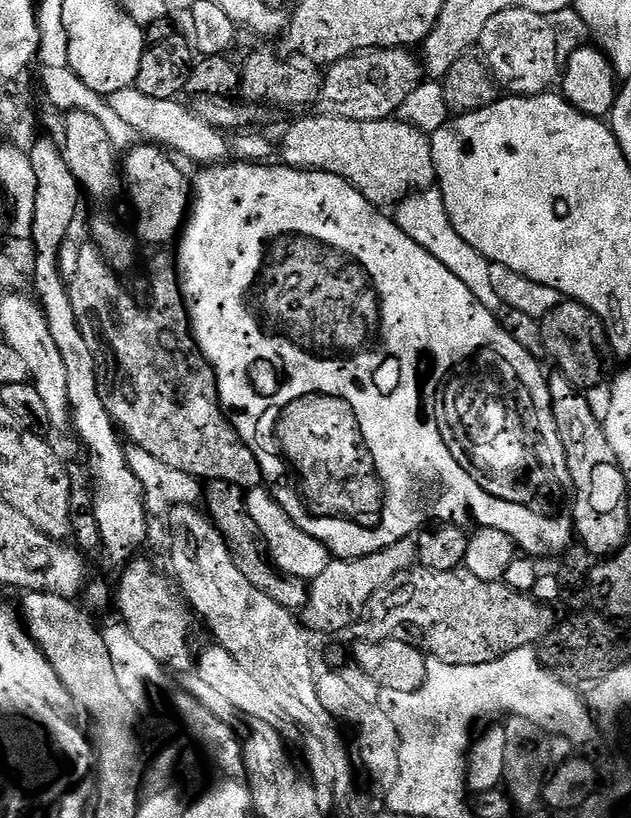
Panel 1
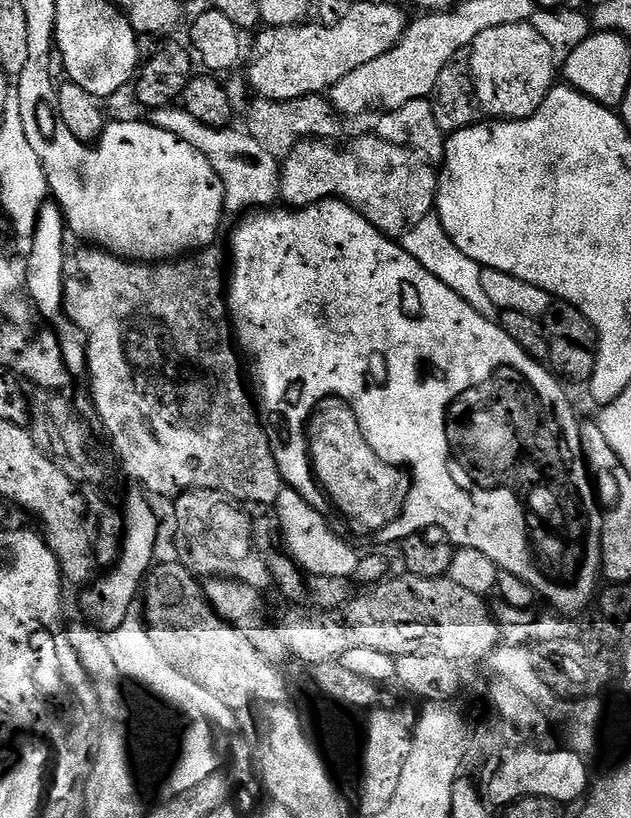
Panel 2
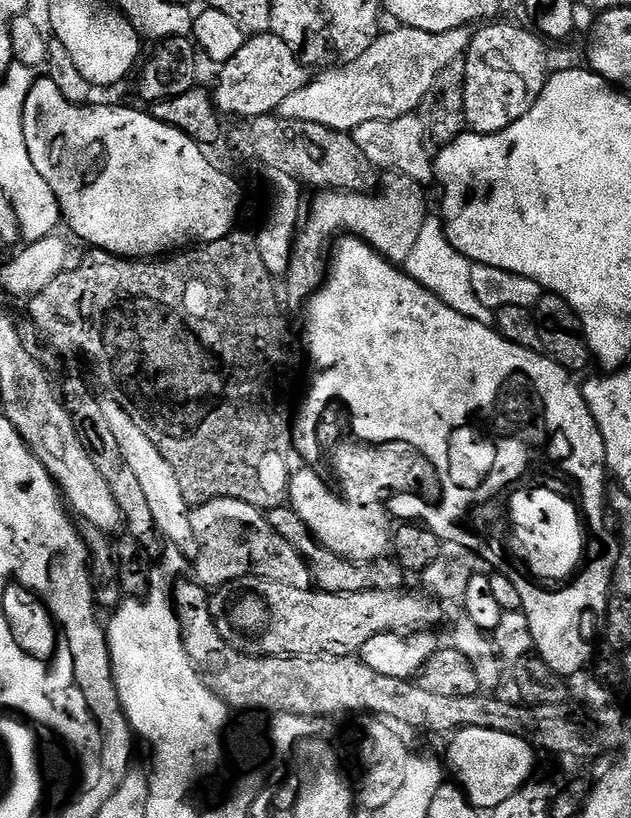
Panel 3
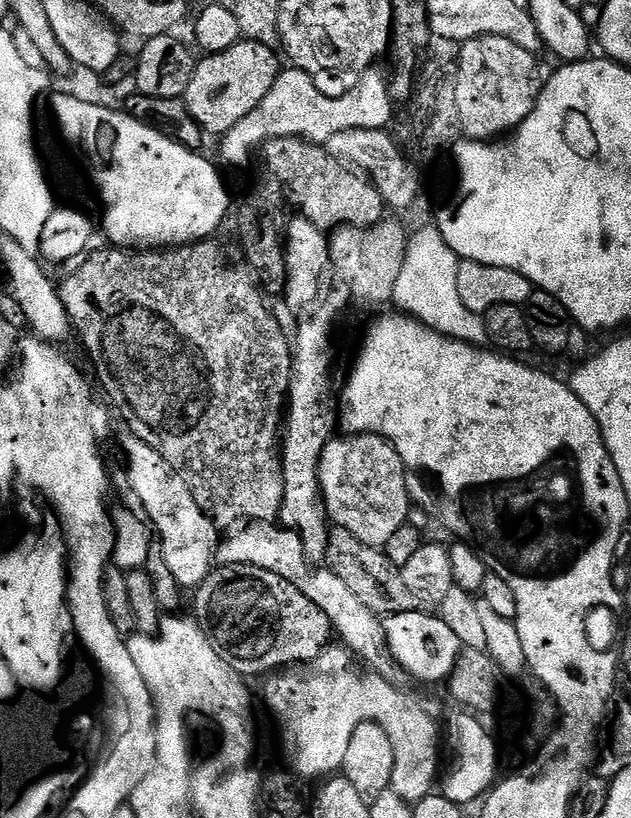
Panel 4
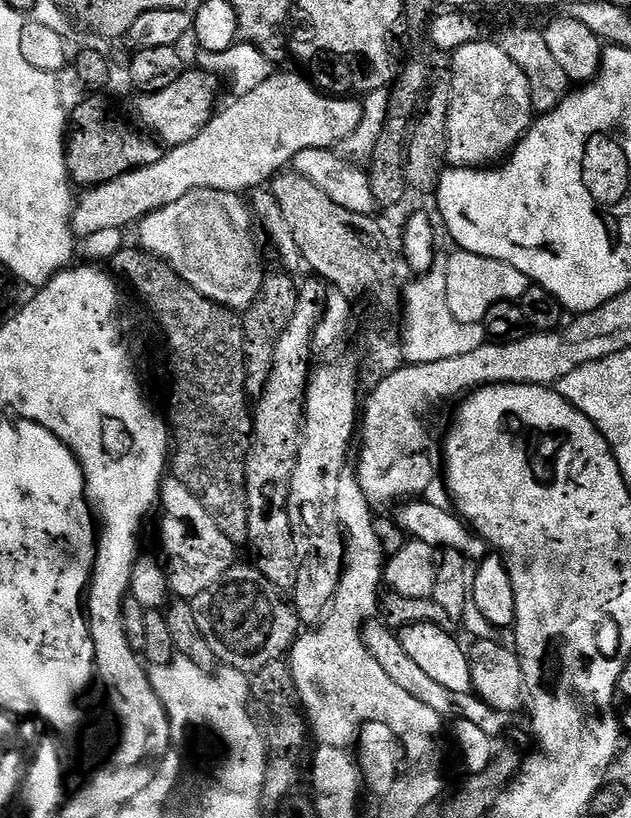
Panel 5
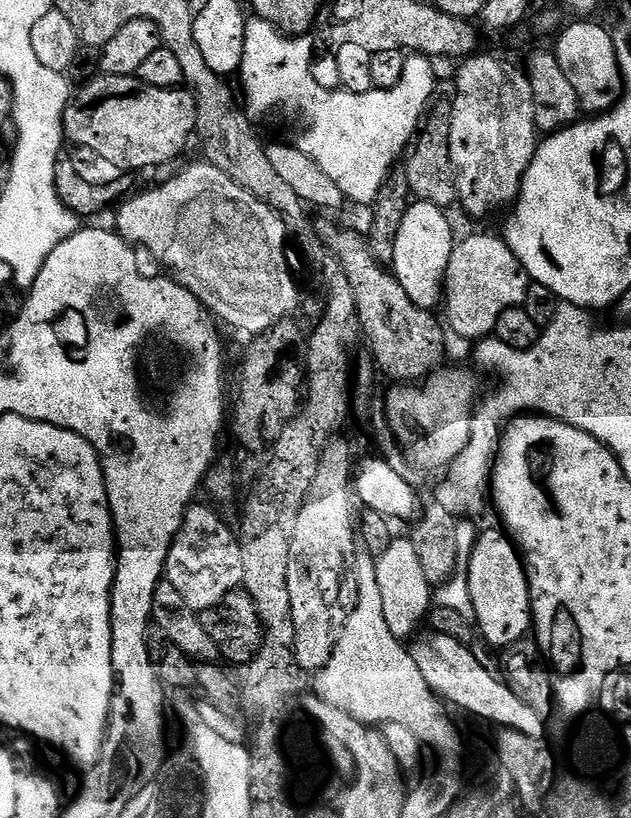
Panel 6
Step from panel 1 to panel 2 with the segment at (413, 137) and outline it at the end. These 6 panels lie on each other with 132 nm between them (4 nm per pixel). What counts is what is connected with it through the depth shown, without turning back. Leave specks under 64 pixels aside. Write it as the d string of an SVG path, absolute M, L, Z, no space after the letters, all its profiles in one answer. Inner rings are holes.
M369 134L360 136L349 142L345 148L335 148L335 143L327 140L300 140L287 149L286 158L280 165L281 188L279 199L285 205L299 210L309 208L311 204L329 198L339 198L357 208L371 224L380 229L385 236L403 237L422 218L433 215L438 191L438 176L424 160L419 160L417 153L411 148L403 148L383 140L381 136Z

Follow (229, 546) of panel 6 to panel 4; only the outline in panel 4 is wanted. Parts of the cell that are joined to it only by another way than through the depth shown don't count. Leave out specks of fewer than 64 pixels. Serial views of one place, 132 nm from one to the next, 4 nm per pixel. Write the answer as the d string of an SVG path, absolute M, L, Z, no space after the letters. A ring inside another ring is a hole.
M125 434L120 444L128 459L128 480L132 483L132 492L140 499L139 507L158 537L158 552L164 556L166 566L182 589L199 588L217 563L217 525L200 509L198 502L194 502L194 494L184 477L170 466L170 462L166 462L162 454L158 454L158 450L131 434Z

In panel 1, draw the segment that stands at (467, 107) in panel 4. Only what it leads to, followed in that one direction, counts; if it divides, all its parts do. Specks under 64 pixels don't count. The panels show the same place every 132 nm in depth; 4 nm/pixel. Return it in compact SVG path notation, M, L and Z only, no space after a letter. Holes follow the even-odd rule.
M502 10L502 14L494 14L494 18L486 22L478 48L499 87L508 88L504 90L509 93L538 96L547 93L552 83L557 83L561 66L547 16L534 14L531 10Z

